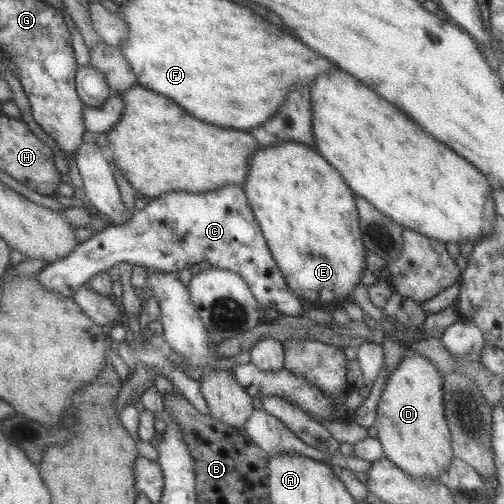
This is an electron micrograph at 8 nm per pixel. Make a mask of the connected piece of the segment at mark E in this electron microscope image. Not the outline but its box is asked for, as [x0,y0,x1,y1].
[242,141,365,308]

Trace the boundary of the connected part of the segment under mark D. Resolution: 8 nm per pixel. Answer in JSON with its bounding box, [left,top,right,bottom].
[374,350,453,479]

